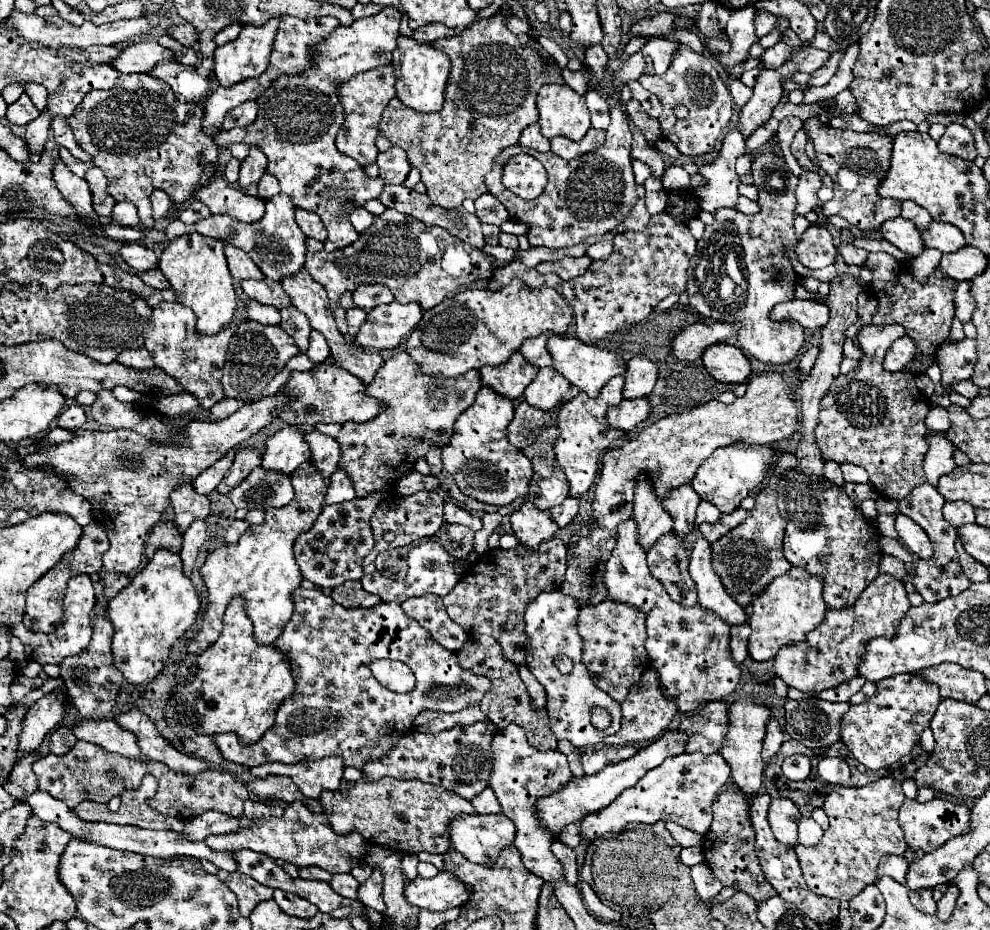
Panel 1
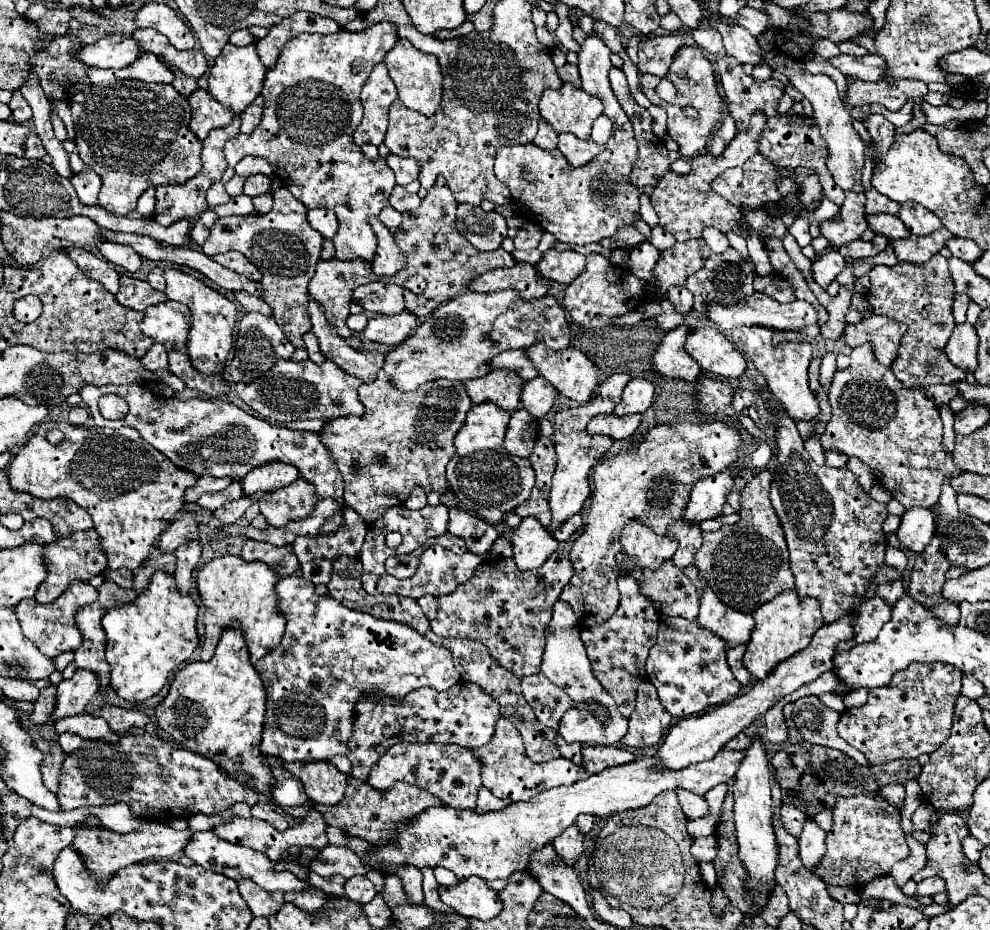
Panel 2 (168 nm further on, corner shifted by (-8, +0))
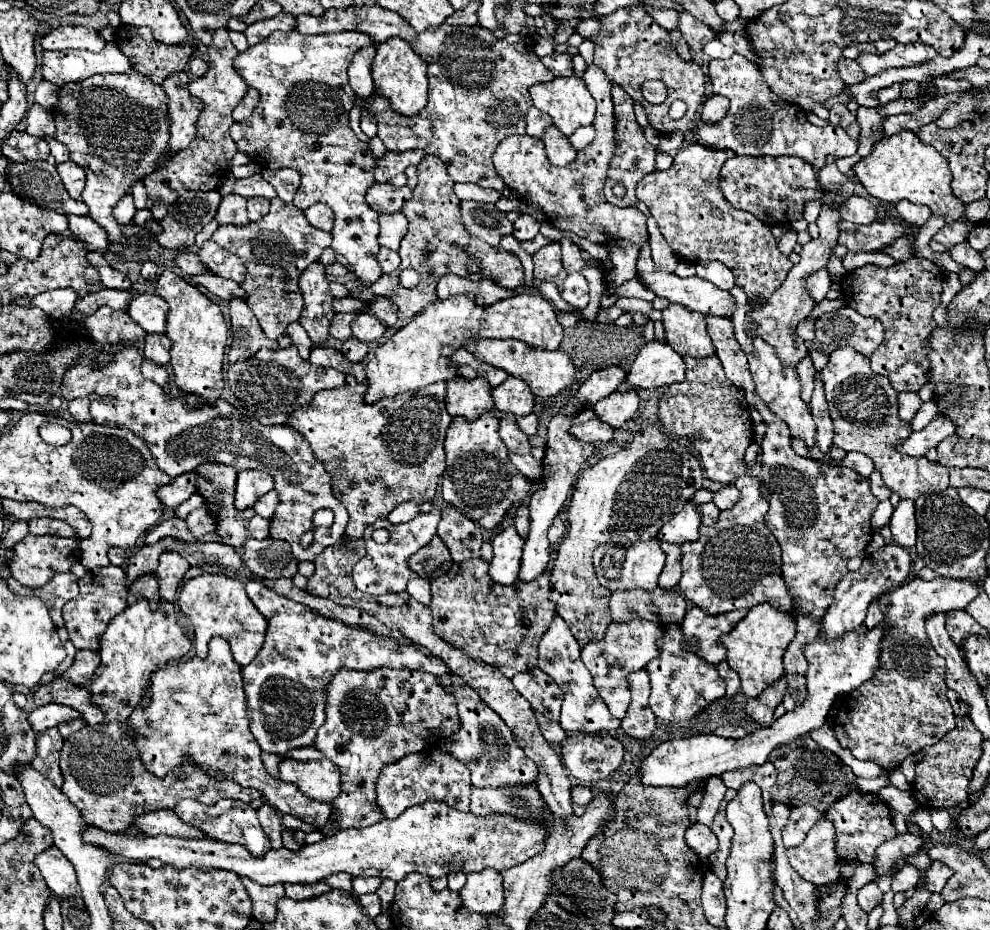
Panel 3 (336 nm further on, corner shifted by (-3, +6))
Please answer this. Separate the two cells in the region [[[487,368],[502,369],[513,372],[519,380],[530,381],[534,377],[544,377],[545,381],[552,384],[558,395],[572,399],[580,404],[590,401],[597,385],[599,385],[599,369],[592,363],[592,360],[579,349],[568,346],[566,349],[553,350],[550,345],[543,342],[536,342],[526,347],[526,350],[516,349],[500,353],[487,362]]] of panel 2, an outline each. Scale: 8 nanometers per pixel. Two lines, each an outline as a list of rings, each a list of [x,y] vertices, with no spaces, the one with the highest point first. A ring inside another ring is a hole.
[[[536,342],[526,347],[525,353],[527,360],[531,361],[531,365],[534,365],[538,370],[539,376],[551,383],[558,395],[580,404],[590,401],[597,385],[599,385],[599,369],[579,349],[568,346],[566,349],[553,350],[550,345]]]
[[[523,349],[504,351],[496,357],[492,357],[487,362],[487,368],[513,372],[515,376],[519,377],[519,380],[524,381],[530,381],[539,376],[538,370],[531,365],[531,361],[527,360]]]

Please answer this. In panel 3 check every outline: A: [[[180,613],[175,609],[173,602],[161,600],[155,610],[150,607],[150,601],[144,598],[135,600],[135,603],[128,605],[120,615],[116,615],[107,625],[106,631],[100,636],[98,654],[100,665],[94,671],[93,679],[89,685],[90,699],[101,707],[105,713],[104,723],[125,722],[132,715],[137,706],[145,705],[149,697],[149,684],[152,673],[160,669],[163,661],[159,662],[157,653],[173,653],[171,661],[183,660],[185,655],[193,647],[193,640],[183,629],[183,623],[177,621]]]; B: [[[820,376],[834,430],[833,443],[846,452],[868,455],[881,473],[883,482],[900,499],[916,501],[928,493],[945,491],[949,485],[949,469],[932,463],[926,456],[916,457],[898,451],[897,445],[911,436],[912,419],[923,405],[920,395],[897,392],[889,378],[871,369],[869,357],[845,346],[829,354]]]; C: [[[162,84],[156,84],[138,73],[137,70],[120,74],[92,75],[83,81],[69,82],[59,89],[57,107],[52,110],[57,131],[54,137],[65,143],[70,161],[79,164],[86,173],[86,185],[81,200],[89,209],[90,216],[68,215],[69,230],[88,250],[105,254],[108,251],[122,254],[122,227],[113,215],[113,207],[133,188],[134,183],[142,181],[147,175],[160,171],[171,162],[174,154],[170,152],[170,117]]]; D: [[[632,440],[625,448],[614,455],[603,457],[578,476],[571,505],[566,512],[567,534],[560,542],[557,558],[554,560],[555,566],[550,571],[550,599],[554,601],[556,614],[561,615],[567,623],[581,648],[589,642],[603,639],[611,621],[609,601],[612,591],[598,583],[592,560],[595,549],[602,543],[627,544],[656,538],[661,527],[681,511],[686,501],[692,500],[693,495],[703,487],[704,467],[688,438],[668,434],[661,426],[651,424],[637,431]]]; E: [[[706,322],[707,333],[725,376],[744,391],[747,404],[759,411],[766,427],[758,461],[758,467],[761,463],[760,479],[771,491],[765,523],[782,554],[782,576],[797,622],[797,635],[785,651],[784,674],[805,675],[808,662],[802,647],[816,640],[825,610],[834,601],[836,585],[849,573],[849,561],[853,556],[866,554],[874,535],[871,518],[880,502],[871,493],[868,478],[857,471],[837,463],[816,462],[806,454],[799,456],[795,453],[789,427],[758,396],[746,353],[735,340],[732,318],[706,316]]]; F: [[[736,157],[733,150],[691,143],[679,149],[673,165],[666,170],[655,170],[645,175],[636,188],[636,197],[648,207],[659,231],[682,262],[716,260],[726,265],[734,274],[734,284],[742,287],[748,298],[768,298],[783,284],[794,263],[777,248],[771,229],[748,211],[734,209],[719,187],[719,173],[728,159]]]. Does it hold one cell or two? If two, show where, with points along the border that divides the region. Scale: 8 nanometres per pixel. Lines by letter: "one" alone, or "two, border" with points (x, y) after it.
A: one
B: two, border (899, 392), (897, 396), (898, 416), (902, 420), (911, 422)
C: two, border (89, 216), (105, 231), (109, 241), (109, 250)
D: one
E: one
F: one

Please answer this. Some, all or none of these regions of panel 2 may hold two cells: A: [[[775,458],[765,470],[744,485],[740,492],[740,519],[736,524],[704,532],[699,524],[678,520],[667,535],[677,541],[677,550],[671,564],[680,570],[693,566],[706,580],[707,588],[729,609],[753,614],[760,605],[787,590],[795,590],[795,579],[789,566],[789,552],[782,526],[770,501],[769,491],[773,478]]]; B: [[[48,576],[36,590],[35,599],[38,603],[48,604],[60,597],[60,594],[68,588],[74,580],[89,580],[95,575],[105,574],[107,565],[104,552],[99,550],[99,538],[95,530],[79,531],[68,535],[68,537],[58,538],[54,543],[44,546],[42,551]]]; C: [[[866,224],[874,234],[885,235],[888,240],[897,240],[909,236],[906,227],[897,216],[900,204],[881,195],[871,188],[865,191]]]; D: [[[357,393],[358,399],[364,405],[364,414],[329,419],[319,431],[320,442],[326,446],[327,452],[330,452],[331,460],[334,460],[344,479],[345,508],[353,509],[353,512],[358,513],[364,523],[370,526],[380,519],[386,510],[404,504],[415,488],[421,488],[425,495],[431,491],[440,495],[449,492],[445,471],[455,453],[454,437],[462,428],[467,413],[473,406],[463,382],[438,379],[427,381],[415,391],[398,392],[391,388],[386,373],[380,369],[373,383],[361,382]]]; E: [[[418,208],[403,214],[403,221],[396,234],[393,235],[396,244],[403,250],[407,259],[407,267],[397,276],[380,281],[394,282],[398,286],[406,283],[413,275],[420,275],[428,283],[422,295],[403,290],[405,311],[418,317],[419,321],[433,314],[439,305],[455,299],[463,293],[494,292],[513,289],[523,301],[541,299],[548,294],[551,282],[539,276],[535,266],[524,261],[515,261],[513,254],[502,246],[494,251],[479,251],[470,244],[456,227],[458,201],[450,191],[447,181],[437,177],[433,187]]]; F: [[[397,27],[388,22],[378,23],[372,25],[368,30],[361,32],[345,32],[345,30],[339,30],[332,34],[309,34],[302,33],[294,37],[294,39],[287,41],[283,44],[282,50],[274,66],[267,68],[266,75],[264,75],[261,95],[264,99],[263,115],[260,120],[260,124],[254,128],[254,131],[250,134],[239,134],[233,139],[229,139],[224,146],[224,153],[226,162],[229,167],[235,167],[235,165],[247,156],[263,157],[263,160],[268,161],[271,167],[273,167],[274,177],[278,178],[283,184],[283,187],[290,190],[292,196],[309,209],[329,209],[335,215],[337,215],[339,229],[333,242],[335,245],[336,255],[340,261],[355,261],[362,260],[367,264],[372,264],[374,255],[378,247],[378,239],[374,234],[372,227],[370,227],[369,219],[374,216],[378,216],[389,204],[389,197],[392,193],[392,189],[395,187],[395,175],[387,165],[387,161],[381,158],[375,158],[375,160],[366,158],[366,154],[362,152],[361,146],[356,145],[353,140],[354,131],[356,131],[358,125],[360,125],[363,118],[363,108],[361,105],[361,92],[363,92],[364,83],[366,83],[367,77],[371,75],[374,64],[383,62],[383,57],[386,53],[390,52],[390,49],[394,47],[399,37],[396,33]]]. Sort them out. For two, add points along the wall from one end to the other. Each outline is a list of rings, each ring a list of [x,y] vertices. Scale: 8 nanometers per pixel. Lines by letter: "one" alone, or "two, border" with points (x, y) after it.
A: two, border (702, 531), (701, 544), (695, 552), (693, 565)
B: one
C: two, border (866, 214), (885, 212), (896, 215)
D: one
E: two, border (517, 262), (509, 267), (493, 268), (472, 278), (466, 284), (470, 290)
F: one

